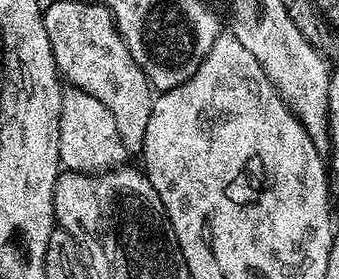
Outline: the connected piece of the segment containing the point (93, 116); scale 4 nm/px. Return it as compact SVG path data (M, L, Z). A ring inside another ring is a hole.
M68 86L59 110L59 161L71 173L98 173L124 166L129 152L117 133L113 115L97 97Z

